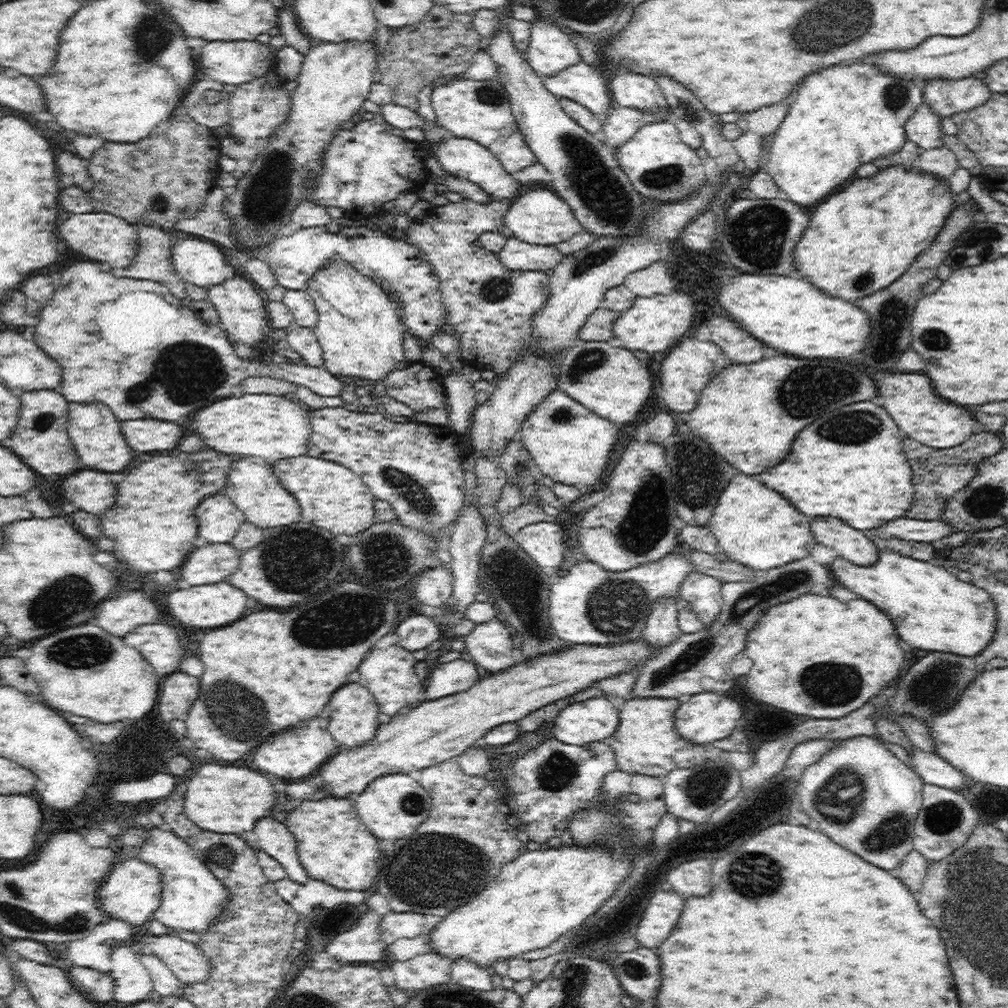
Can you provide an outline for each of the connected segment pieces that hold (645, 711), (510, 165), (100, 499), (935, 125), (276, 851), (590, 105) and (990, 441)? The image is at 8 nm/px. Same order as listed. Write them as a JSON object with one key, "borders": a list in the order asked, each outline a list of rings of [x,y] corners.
{"borders":[[[[634,697],[624,701],[622,708],[619,709],[619,725],[617,726],[617,731],[604,741],[611,746],[620,770],[632,775],[644,774],[665,779],[669,772],[677,768],[690,768],[708,761],[702,755],[703,745],[688,742],[677,733],[674,717],[676,709],[681,705],[682,701],[683,699],[658,697]]],[[[458,78],[450,81],[432,90],[431,104],[439,126],[454,137],[470,138],[485,146],[498,158],[508,174],[537,164],[536,156],[526,144],[524,135],[512,114],[510,96],[497,78],[494,80]]],[[[84,470],[62,482],[62,492],[80,510],[98,514],[116,504],[116,484],[98,470]]],[[[925,102],[920,104],[916,112],[904,124],[904,132],[907,140],[910,140],[918,148],[928,150],[944,146],[945,131],[942,128],[940,115],[930,109]]],[[[272,814],[260,818],[251,832],[251,837],[266,854],[284,867],[288,878],[298,884],[310,879],[299,861],[297,840],[285,823],[276,820]]],[[[583,61],[568,66],[557,75],[542,77],[544,87],[554,95],[568,98],[585,106],[592,114],[606,116],[612,108],[608,98],[608,75],[602,68],[592,67]]],[[[986,432],[974,433],[966,441],[958,446],[938,449],[926,446],[912,438],[904,438],[904,452],[908,456],[908,462],[914,472],[914,504],[906,512],[908,518],[917,520],[937,520],[942,518],[944,507],[948,504],[948,498],[968,486],[976,476],[979,464],[985,458],[1000,452],[1006,446],[1006,441],[996,434]]]]}

